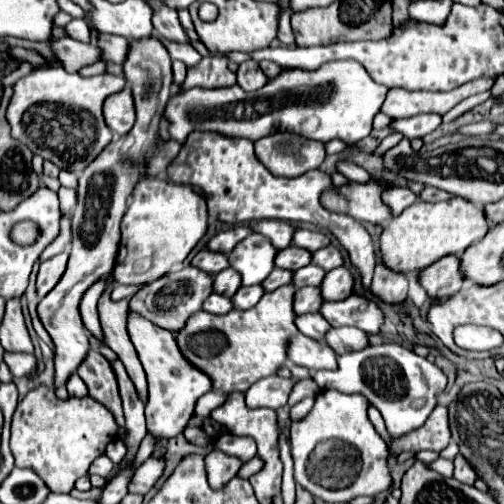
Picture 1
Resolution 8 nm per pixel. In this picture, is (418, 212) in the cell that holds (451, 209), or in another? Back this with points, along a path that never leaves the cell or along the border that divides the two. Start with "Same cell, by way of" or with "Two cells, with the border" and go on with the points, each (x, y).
Same cell, by way of (434, 213)

